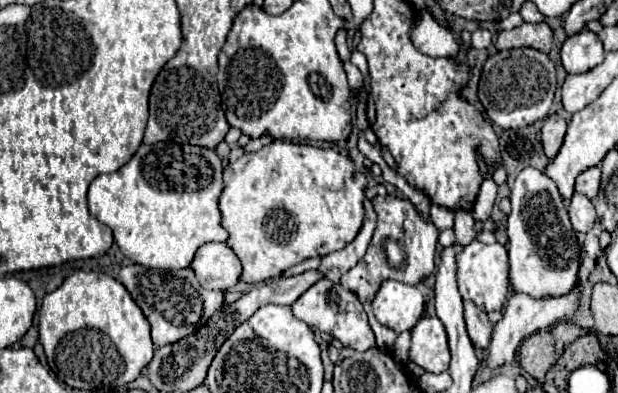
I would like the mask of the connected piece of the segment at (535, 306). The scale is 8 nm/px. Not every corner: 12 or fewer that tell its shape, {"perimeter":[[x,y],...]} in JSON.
{"perimeter":[[513,293],[493,329],[487,365],[511,363],[525,337],[577,313],[563,297]]}

